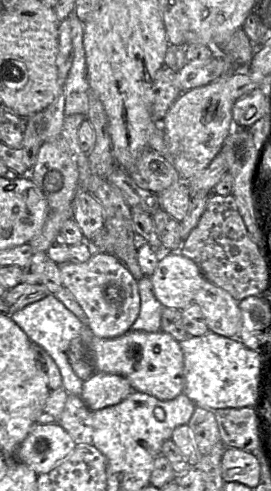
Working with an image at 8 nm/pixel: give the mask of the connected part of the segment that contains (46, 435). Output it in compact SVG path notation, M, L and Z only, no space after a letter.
M58 423L35 424L16 450L17 458L36 474L50 471L67 457L76 443Z

